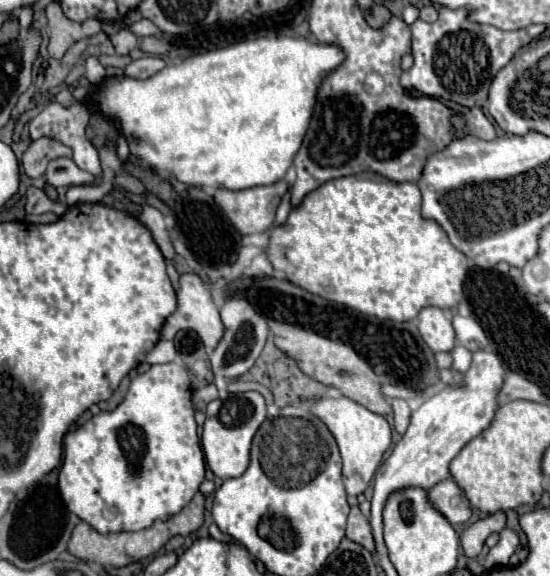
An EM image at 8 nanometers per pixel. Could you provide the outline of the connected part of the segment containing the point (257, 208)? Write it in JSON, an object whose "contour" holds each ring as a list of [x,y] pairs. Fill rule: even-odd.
{"contour":[[[277,181],[273,185],[263,187],[249,187],[241,191],[221,187],[215,191],[215,201],[227,213],[231,223],[243,235],[249,235],[261,233],[263,229],[271,227],[277,205],[281,203],[287,191],[289,191],[287,181]]]}

